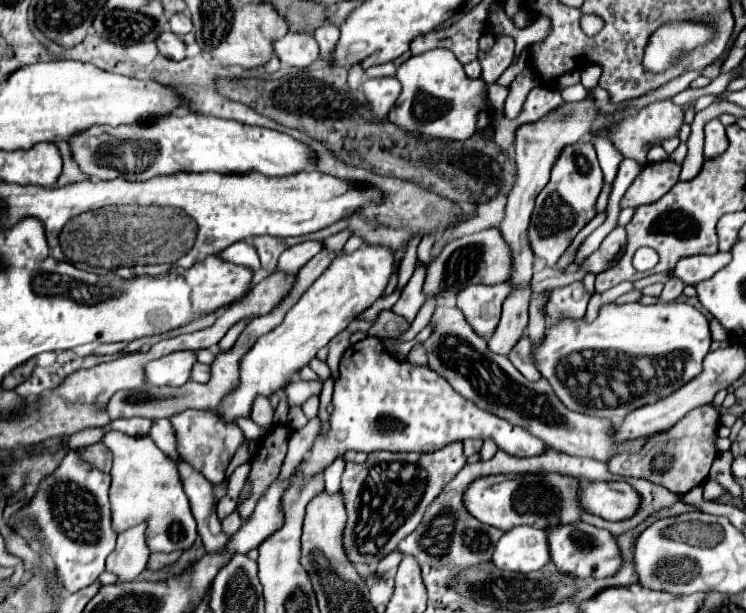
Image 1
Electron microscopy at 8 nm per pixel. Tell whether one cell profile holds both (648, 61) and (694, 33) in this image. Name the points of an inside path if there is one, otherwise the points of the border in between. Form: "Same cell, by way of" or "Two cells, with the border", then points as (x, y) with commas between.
Same cell, by way of (670, 43)

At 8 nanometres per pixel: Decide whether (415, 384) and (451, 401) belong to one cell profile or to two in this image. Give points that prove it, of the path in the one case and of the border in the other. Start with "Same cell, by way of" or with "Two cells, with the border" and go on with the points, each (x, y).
Same cell, by way of (437, 386)

